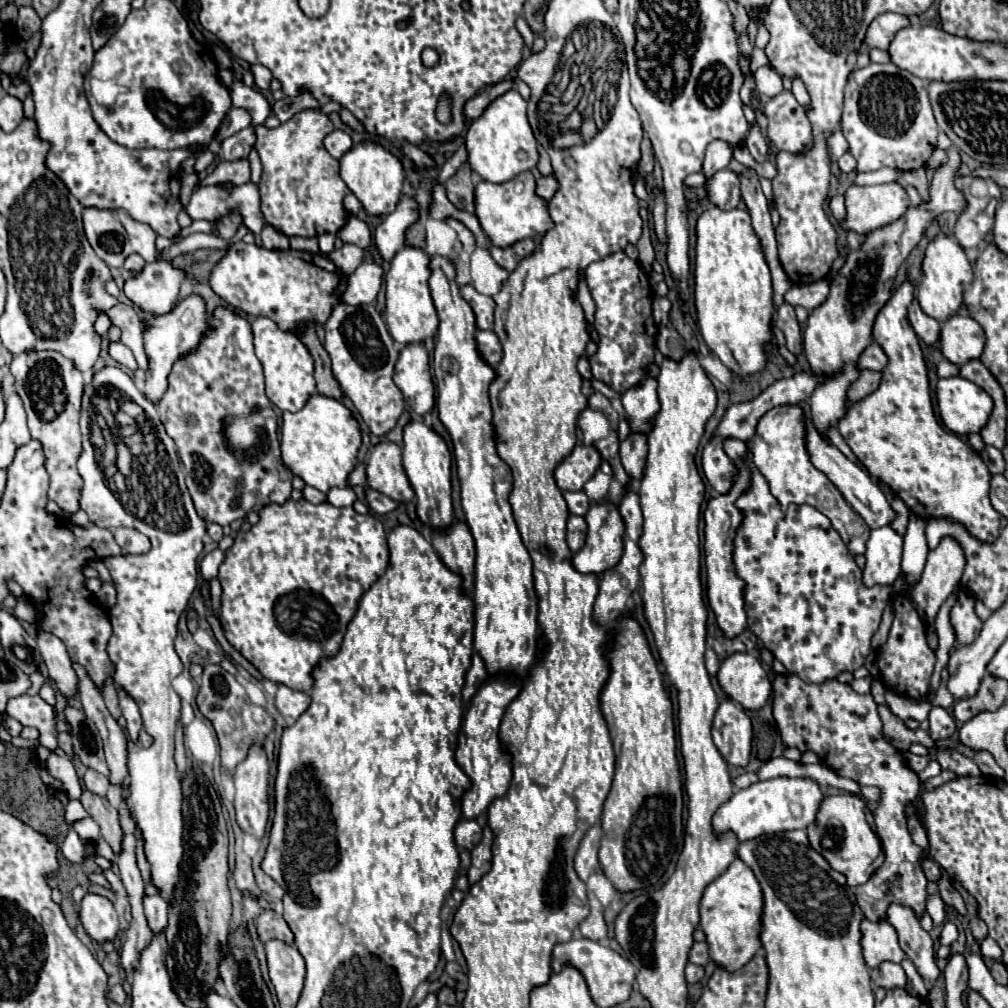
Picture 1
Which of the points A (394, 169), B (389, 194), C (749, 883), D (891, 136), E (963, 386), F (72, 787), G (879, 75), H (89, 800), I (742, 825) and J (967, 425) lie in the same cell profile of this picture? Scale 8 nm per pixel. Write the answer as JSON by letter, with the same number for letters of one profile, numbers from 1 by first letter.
{"A":1,"B":1,"C":2,"D":3,"E":4,"F":5,"G":3,"H":6,"I":7,"J":4}

